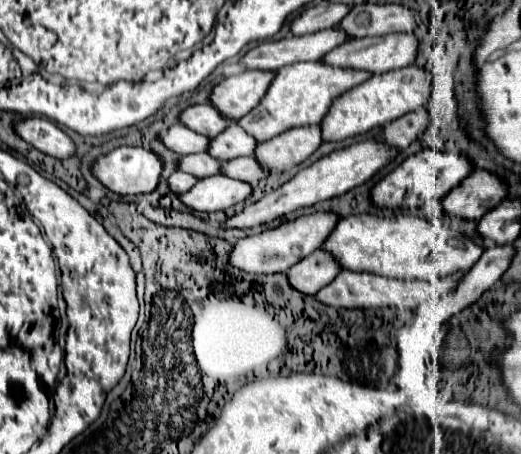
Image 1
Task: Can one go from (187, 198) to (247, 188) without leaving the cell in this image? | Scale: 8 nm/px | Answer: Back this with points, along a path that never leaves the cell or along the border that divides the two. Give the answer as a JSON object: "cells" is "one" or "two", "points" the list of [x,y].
{"cells":"one","points":[[217,193]]}

